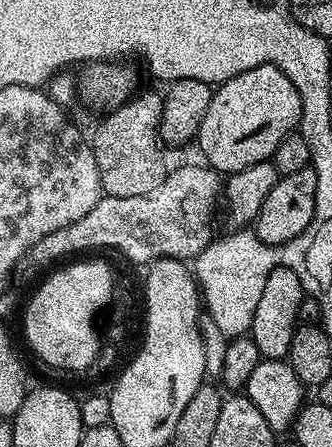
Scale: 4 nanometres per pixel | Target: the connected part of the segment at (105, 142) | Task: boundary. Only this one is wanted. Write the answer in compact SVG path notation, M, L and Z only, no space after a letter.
M152 90L141 92L111 109L100 126L100 132L90 140L97 168L101 172L102 191L110 197L132 198L148 194L164 182L168 171L159 130L163 95Z

